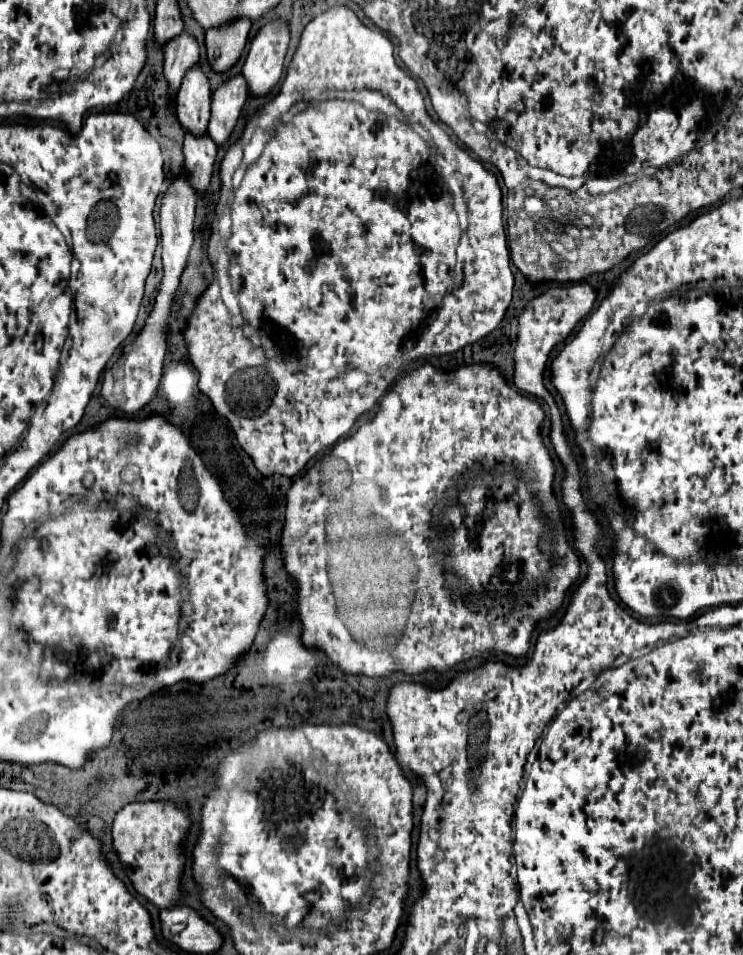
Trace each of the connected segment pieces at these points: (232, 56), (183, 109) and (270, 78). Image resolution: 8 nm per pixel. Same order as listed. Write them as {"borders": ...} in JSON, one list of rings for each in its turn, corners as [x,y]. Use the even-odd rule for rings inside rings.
{"borders":[[[[240,20],[240,24],[232,24],[232,28],[224,28],[224,32],[206,32],[206,54],[214,72],[222,74],[240,60],[250,26],[248,20]]],[[[200,68],[188,72],[176,100],[180,126],[192,136],[204,136],[210,120],[210,84]]],[[[286,22],[266,24],[252,40],[248,58],[242,68],[242,76],[252,98],[268,96],[282,76],[284,56],[290,42]]]]}

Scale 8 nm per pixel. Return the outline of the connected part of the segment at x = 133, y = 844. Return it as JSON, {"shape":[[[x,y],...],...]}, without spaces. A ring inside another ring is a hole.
{"shape":[[[136,802],[124,806],[112,824],[112,848],[120,862],[130,868],[130,882],[138,894],[156,904],[170,908],[180,900],[178,876],[184,868],[180,844],[190,826],[188,814],[168,802]]]}

